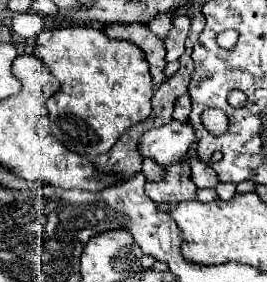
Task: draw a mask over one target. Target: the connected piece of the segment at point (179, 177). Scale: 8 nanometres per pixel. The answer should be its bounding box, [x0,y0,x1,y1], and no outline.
[145,162,197,206]

